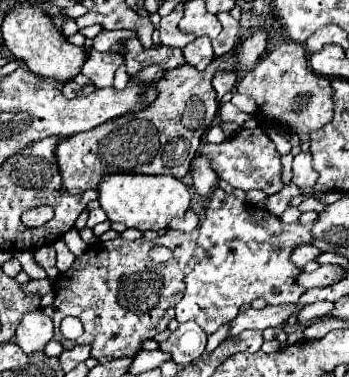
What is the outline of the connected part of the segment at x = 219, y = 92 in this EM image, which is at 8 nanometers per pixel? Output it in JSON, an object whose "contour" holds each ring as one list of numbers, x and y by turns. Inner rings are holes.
{"contour":[[219,71,212,79,213,89,216,92,217,101,220,102,225,93,229,93,237,83,236,73,223,73]]}

